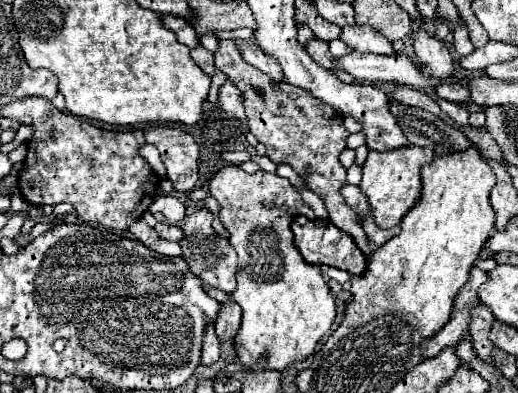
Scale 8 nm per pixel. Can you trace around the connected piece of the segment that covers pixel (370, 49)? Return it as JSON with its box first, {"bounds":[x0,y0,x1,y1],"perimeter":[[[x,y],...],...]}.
{"bounds":[341,25,395,55],"perimeter":[[[351,25],[343,27],[341,41],[345,41],[349,47],[353,47],[359,53],[375,53],[375,55],[395,55],[395,49],[389,39],[385,39],[379,31],[373,31],[369,27]]]}

